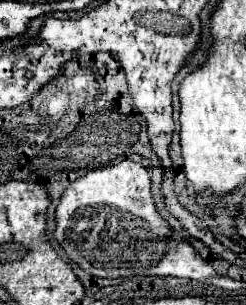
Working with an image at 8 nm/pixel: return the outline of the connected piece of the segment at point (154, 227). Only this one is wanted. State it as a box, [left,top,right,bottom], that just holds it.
[55,160,217,280]

